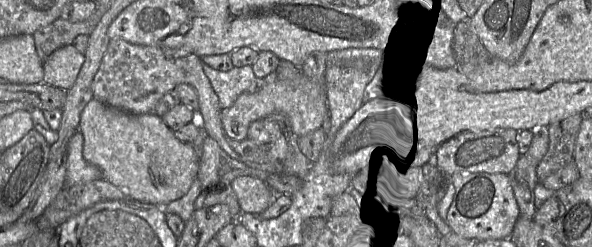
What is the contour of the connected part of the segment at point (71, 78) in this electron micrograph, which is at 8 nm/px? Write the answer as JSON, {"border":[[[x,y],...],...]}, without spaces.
{"border":[[[73,44],[55,50],[44,61],[43,82],[68,91],[76,82],[85,62],[85,55]]]}

